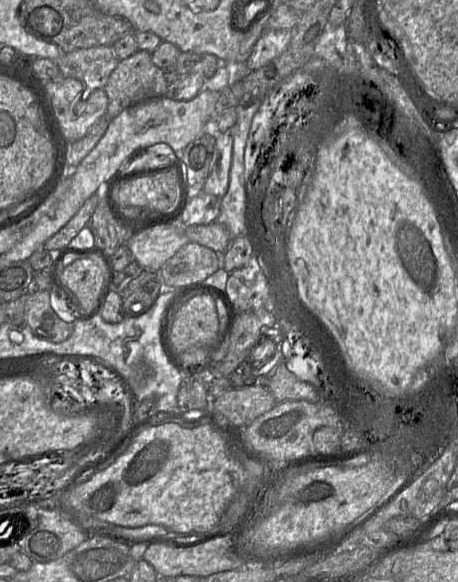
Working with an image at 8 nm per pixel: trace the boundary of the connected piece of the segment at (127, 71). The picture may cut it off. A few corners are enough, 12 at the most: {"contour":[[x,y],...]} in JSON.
{"contour":[[138,50],[119,61],[103,88],[113,119],[166,96],[163,70]]}

